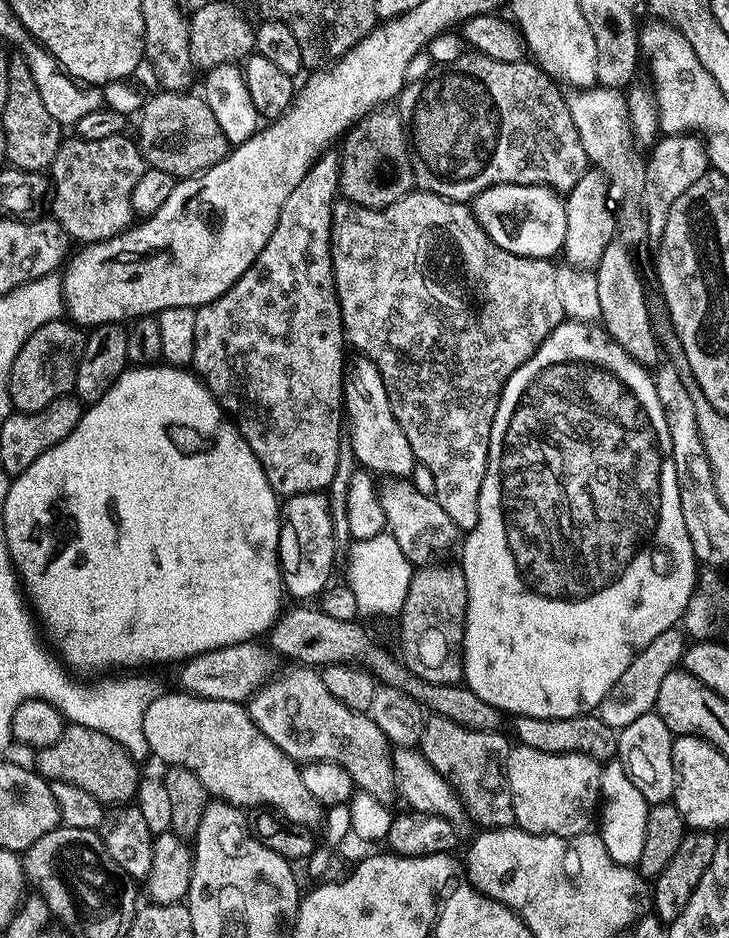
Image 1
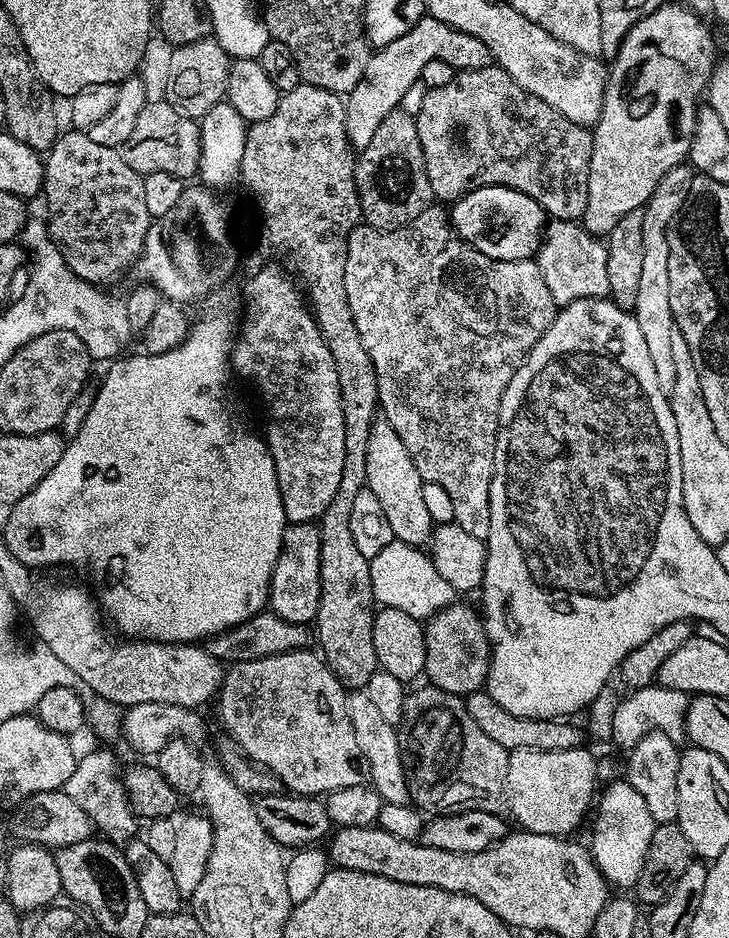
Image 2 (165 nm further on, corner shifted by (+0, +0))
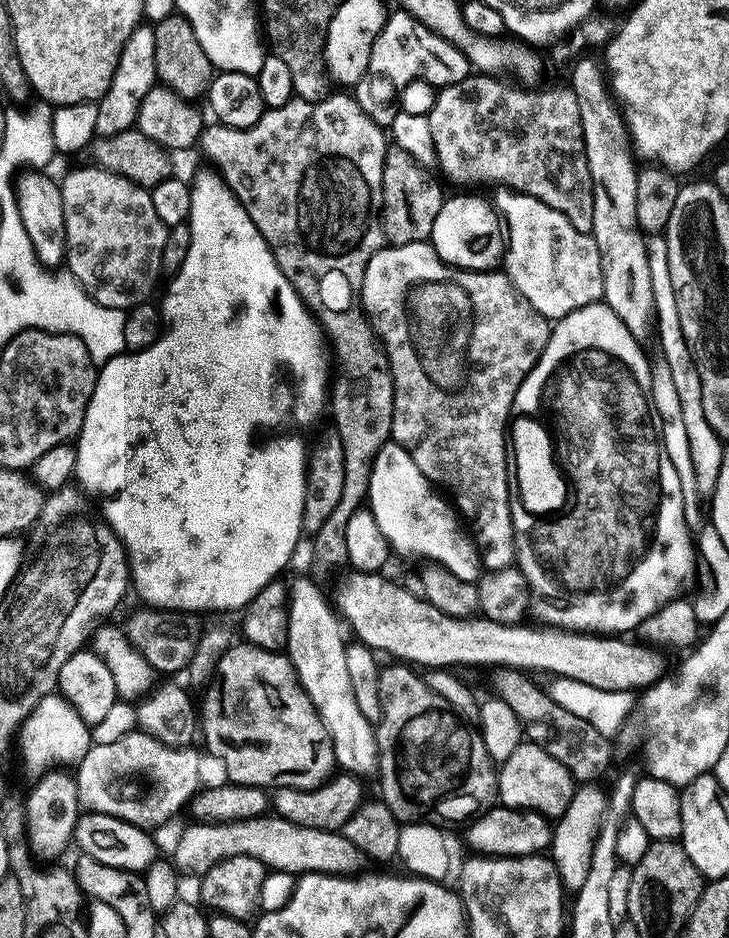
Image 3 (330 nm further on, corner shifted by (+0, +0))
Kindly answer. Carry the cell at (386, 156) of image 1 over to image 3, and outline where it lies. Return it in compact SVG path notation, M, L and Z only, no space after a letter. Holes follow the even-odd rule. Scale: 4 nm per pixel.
M389 147L382 166L382 223L389 245L413 244L415 240L427 241L431 237L434 218L438 218L446 192L428 171L406 150Z

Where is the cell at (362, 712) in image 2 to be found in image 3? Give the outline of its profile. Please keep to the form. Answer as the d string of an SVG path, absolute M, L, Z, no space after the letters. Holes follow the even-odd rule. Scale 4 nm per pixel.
M291 581L286 655L294 666L300 685L306 690L330 734L337 765L345 773L365 778L377 771L380 762L376 730L366 714L358 710L358 702L354 702L350 674L346 671L348 649L346 639L340 633L340 624L342 628L341 617L334 611L333 605L332 608L328 605L327 598L320 593L314 581Z

